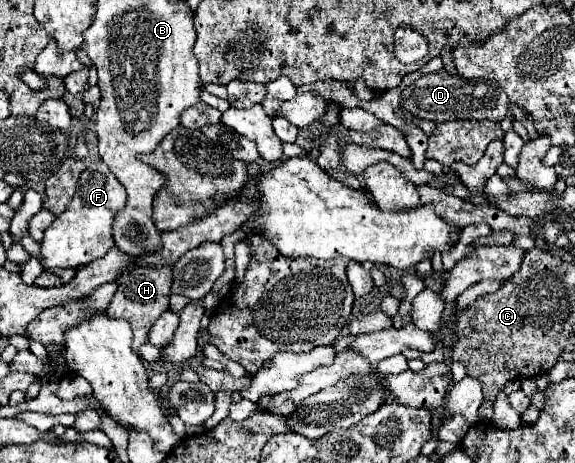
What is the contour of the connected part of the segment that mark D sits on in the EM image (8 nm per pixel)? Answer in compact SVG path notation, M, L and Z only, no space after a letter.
M445 69L423 75L413 85L403 91L403 105L409 113L429 121L453 121L453 119L491 119L501 121L509 109L509 99L505 91L491 79L465 79L459 75L449 75Z

